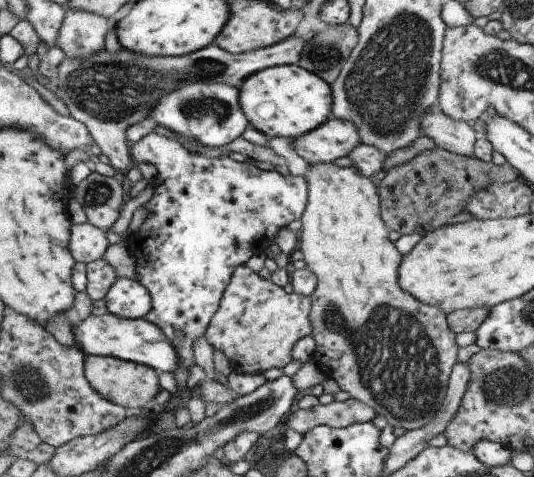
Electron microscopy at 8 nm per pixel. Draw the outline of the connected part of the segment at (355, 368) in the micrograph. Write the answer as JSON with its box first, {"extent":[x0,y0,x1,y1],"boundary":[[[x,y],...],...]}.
{"extent":[297,163,458,430],"boundary":[[[318,163],[310,165],[304,175],[309,183],[309,199],[307,210],[301,218],[302,227],[298,233],[297,247],[303,254],[305,265],[310,267],[316,277],[318,285],[314,295],[311,297],[310,321],[314,331],[312,336],[317,341],[314,361],[322,369],[325,375],[340,383],[340,387],[347,391],[352,398],[363,401],[366,405],[373,407],[378,415],[382,415],[391,426],[402,427],[407,430],[416,430],[426,427],[434,421],[440,411],[443,410],[443,401],[447,397],[447,389],[456,361],[458,361],[458,343],[456,343],[456,332],[448,325],[448,314],[441,307],[432,307],[432,304],[422,303],[414,295],[410,295],[400,287],[399,269],[403,265],[405,255],[400,253],[396,242],[392,241],[392,229],[387,226],[383,219],[383,207],[378,179],[373,179],[360,172],[357,168],[338,167],[335,163]]]}

